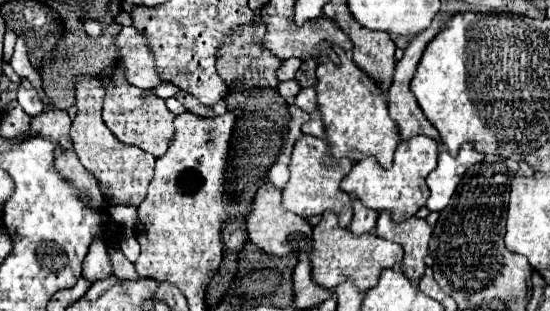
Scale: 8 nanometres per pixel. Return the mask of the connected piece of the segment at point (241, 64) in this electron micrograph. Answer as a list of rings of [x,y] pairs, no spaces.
[[[256,16],[256,22],[252,26],[238,26],[238,30],[232,30],[226,38],[226,42],[218,48],[218,74],[220,78],[226,82],[228,92],[238,88],[250,90],[250,88],[274,88],[278,84],[276,78],[276,70],[282,64],[280,58],[272,56],[268,50],[264,50],[262,44],[262,36],[264,36],[264,24],[260,20],[260,16]]]

